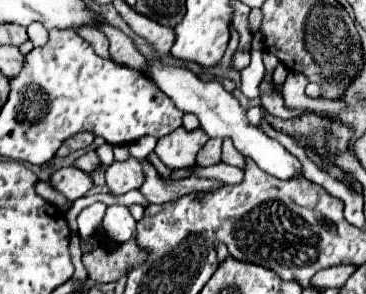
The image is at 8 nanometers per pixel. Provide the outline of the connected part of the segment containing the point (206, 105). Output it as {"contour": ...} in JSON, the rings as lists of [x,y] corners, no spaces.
{"contour":[[[154,62],[148,66],[148,72],[152,74],[156,86],[176,104],[178,110],[182,112],[192,112],[200,118],[200,128],[210,136],[210,138],[232,138],[236,150],[244,156],[252,156],[252,160],[268,174],[288,180],[296,174],[302,174],[302,164],[298,158],[294,158],[280,142],[272,140],[266,136],[258,126],[250,126],[246,120],[246,112],[242,110],[240,102],[222,88],[220,82],[202,82],[196,78],[190,70],[176,68],[176,66],[164,66],[162,62]]]}

